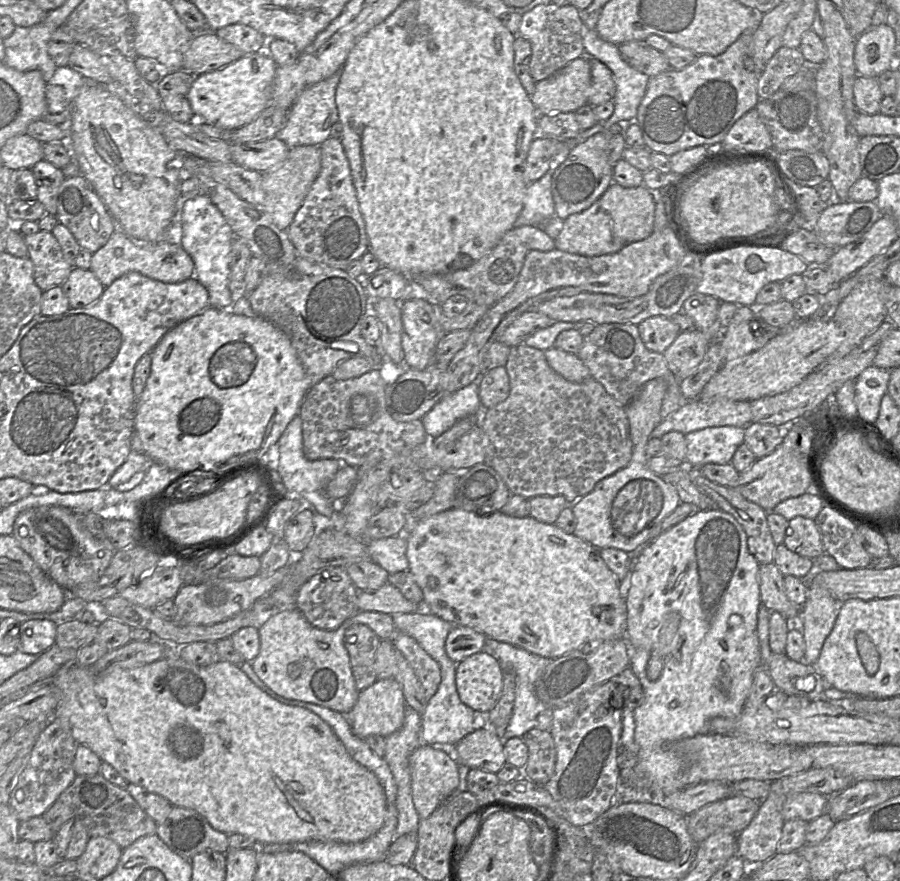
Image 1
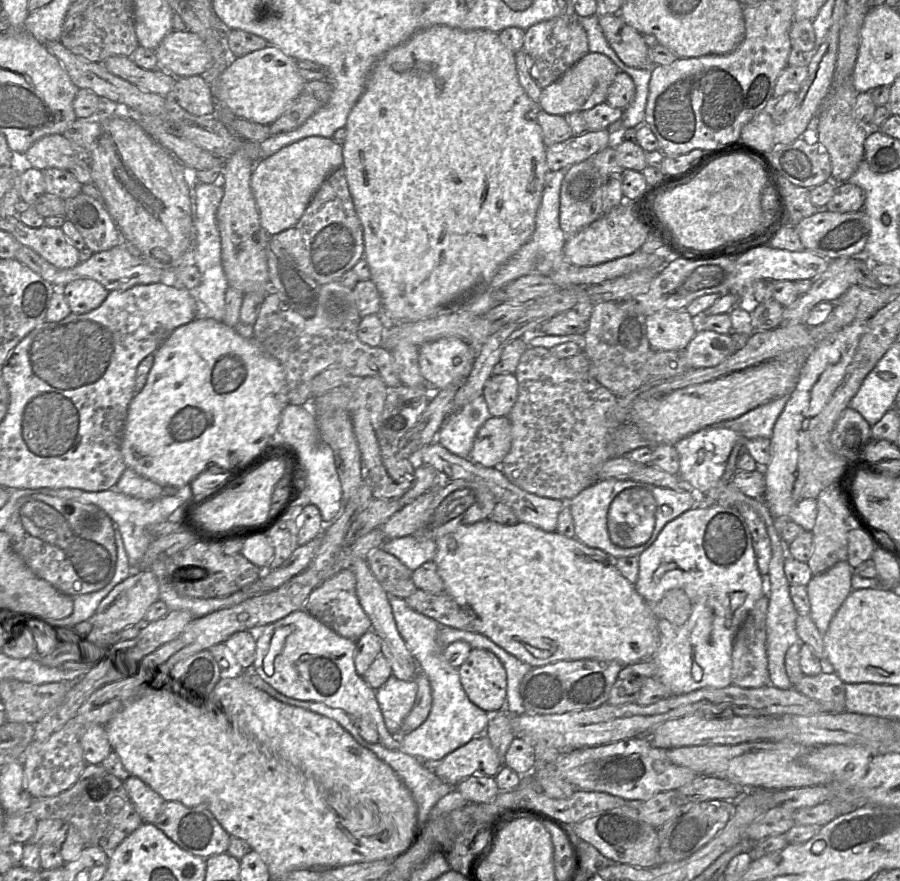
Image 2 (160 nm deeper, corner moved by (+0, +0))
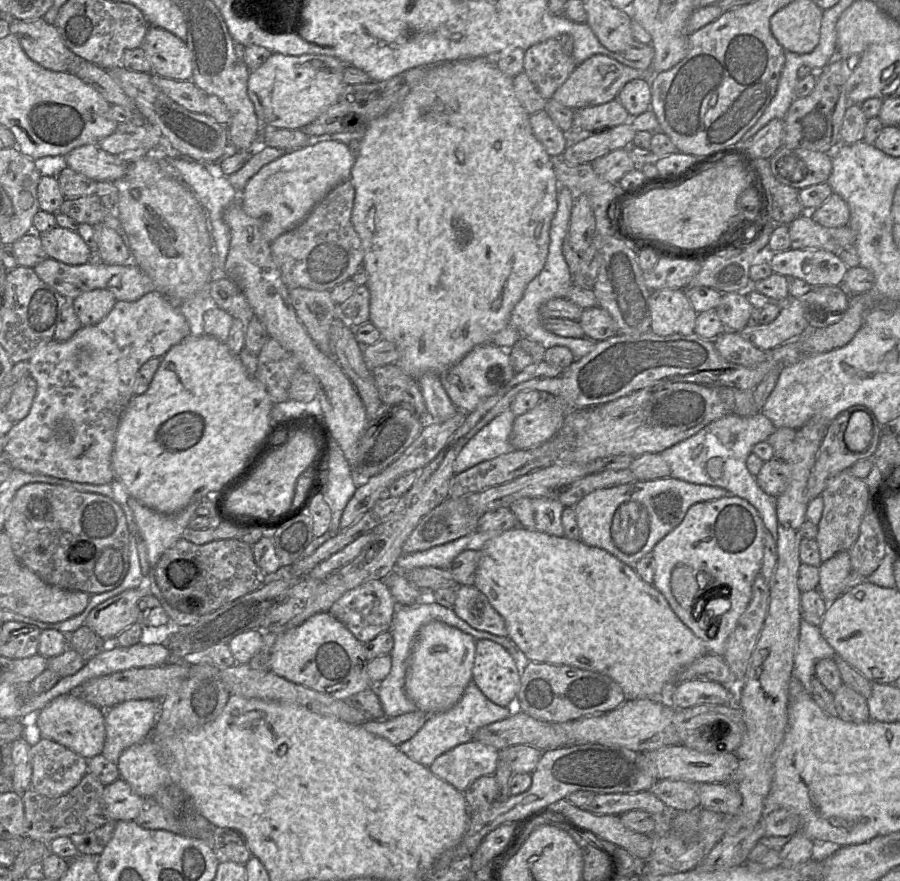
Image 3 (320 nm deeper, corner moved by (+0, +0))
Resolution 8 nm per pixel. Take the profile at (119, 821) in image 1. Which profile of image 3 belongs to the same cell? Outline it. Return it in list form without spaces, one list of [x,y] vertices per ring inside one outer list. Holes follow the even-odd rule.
[[[87,772],[79,784],[65,795],[50,798],[32,788],[22,793],[25,813],[25,835],[34,840],[50,844],[57,837],[66,836],[76,846],[78,853],[99,856],[110,841],[116,820],[108,814],[103,800],[103,785],[97,777]]]

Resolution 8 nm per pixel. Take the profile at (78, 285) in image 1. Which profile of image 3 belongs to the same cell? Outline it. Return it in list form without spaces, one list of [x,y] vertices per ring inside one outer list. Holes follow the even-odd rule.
[[[105,289],[84,292],[72,300],[72,307],[82,326],[101,322],[112,310],[117,299]]]

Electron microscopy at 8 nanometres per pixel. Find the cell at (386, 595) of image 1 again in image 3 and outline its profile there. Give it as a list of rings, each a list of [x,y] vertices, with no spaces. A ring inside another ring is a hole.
[[[460,585],[455,589],[455,594],[452,609],[458,617],[477,630],[508,637],[504,618],[477,587]]]

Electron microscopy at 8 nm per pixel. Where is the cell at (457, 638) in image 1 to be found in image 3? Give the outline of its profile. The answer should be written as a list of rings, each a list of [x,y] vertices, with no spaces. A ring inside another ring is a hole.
[[[440,621],[422,626],[413,639],[413,648],[407,659],[405,693],[419,711],[428,716],[454,707],[472,681],[476,653],[473,636]]]

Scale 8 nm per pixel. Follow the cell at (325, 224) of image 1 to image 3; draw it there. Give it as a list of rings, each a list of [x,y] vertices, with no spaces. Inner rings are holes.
[[[351,179],[343,180],[304,220],[272,241],[271,254],[288,289],[303,287],[331,291],[336,285],[352,279],[364,256],[361,239],[351,222],[354,196]]]

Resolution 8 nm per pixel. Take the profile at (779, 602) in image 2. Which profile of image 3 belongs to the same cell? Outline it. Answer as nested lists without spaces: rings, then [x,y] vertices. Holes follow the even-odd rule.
[[[802,619],[792,678],[798,680],[809,693],[810,681],[816,677],[816,663],[825,658],[833,659],[835,654],[835,650],[824,639],[820,629]]]

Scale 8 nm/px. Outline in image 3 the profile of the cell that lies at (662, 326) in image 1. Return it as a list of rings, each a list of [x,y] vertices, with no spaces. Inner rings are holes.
[[[658,289],[650,295],[650,331],[659,336],[694,333],[697,312],[683,289]]]

